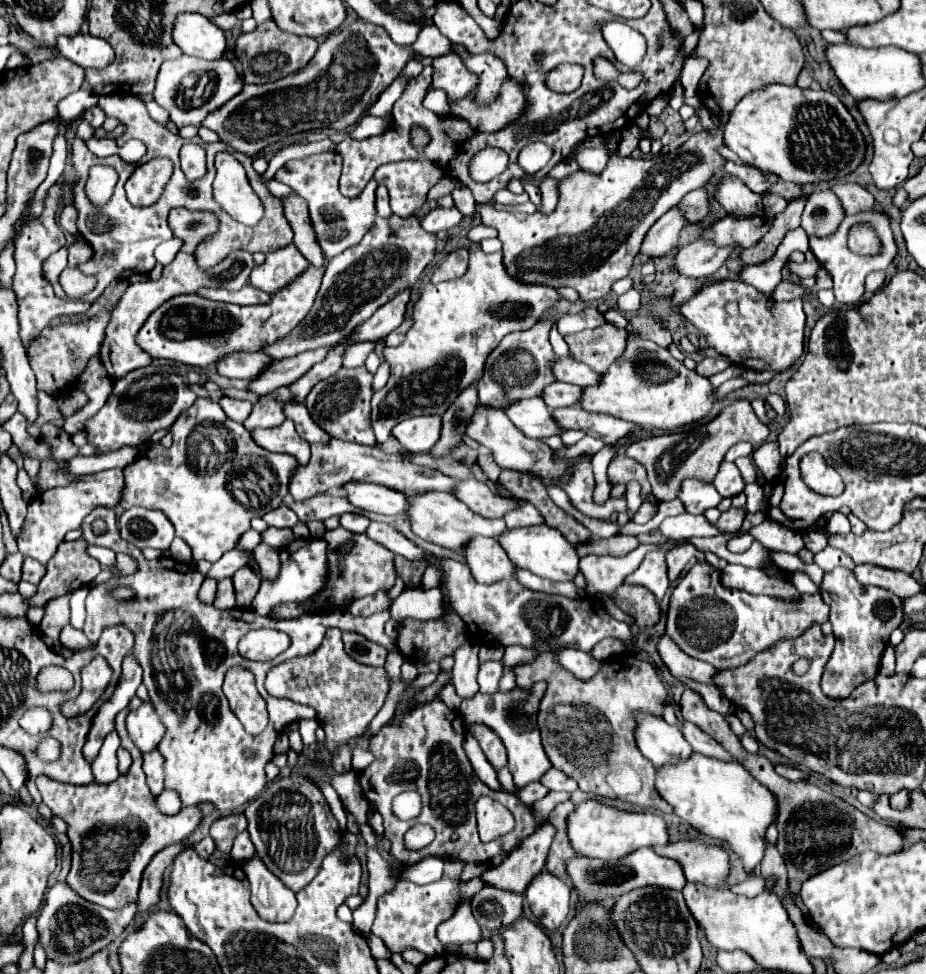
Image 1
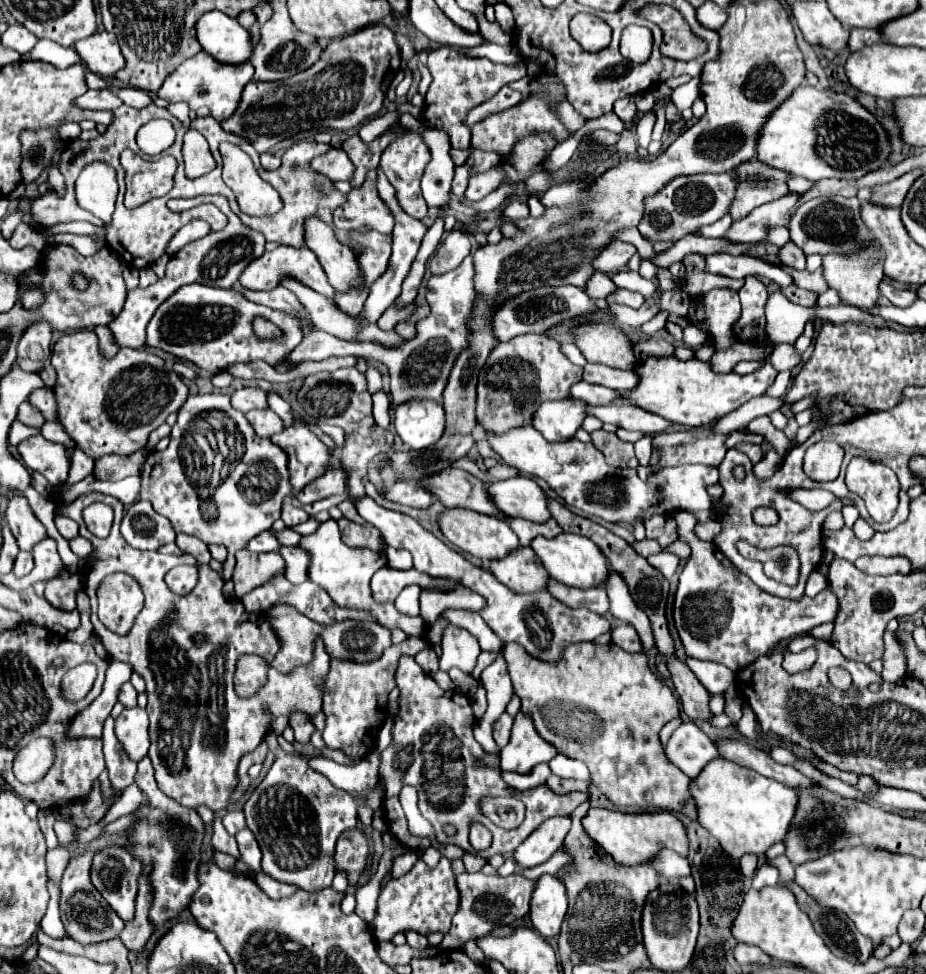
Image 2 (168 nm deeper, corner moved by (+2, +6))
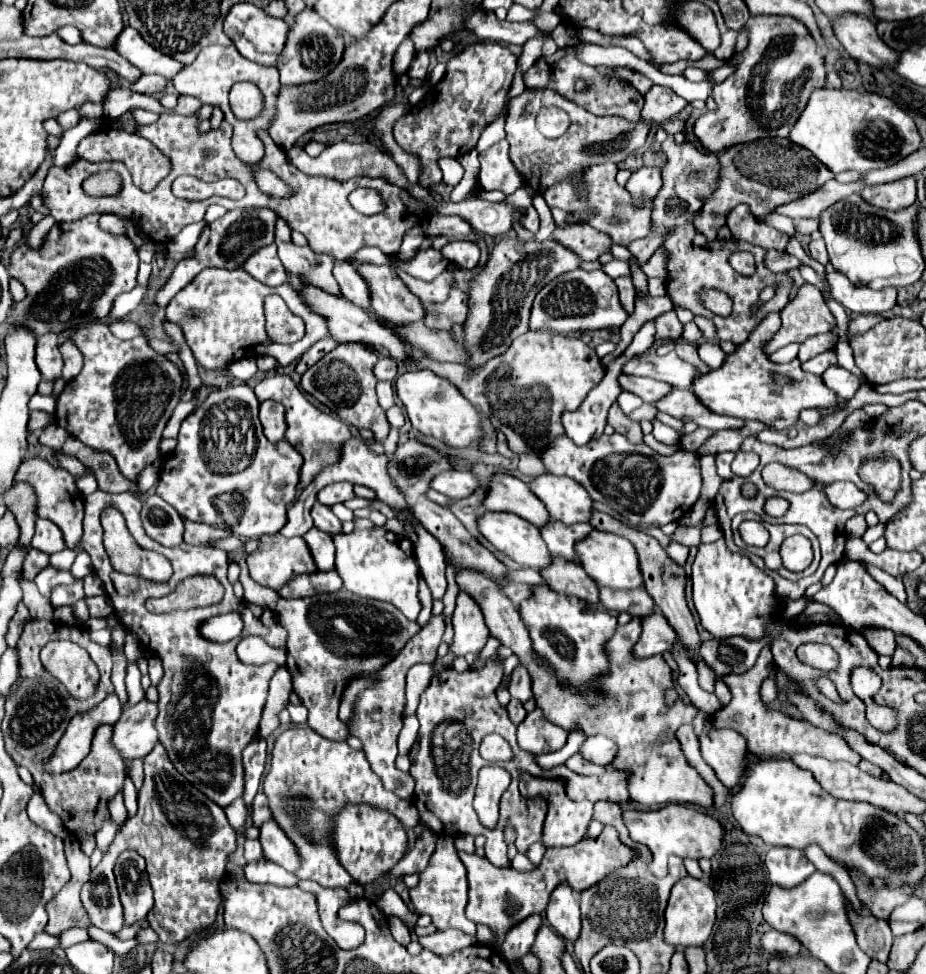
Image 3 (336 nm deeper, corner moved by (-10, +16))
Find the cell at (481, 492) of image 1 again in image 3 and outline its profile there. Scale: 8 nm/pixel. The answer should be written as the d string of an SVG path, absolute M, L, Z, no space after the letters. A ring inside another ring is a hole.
M545 472L535 476L529 488L545 504L553 520L577 524L591 518L591 498L585 488L571 478Z

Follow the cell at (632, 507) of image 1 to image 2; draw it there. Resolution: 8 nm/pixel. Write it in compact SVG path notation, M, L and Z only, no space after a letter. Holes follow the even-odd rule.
M645 436L634 444L635 455L639 461L639 467L649 466L652 452L652 437Z

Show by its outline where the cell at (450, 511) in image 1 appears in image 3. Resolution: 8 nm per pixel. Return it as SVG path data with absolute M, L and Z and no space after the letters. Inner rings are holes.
M487 512L477 520L479 532L503 554L521 566L535 570L551 562L551 554L539 536L539 528L509 512Z

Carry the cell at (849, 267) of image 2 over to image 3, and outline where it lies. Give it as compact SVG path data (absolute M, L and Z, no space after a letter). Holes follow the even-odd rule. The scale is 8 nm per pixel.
M837 270L827 274L827 280L831 284L833 298L853 314L885 314L897 302L897 288L893 286L883 290L857 286Z

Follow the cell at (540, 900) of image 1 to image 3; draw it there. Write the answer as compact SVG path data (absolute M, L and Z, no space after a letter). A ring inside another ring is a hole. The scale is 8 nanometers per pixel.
M567 882L559 884L551 900L547 904L547 920L551 928L565 940L575 942L579 938L581 930L581 914L579 914L579 900L575 898L573 888L569 888Z

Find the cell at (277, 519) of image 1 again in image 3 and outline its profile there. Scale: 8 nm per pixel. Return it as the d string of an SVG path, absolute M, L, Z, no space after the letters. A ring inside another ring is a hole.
M315 502L313 508L311 508L311 518L313 518L315 528L319 528L319 530L323 530L323 532L329 532L329 534L341 532L341 522L339 522L337 516L331 512L331 508L325 506L325 504Z

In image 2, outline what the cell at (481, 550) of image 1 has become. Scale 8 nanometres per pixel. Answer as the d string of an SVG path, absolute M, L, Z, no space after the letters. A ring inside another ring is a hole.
M519 548L515 554L509 554L503 560L493 560L489 564L491 574L499 578L507 588L517 594L533 594L535 590L547 590L549 574L539 562L537 554L531 548Z

